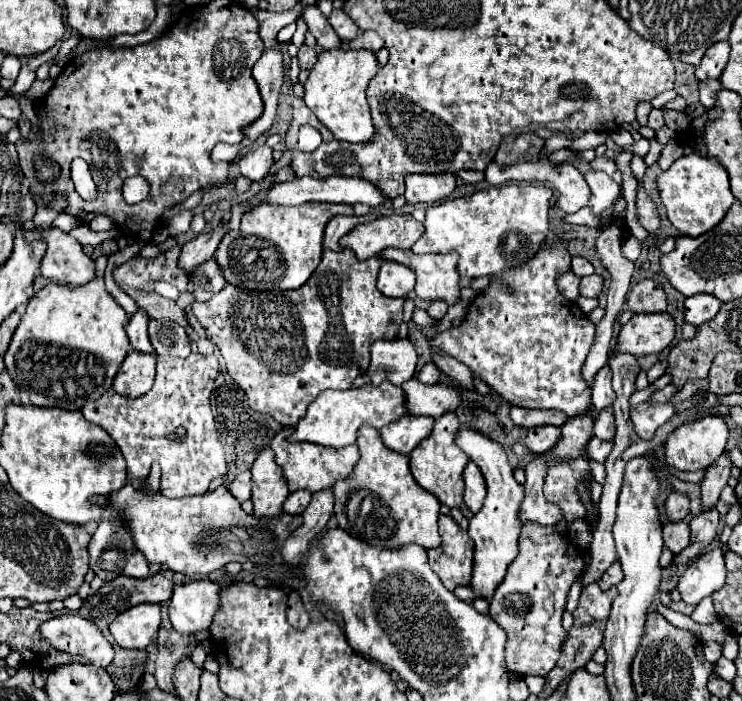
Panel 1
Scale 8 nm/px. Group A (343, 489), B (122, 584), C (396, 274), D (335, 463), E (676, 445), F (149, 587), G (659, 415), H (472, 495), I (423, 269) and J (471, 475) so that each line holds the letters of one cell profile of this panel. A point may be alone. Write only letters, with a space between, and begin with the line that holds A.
A
B F
C
D
E
G
H J
I

